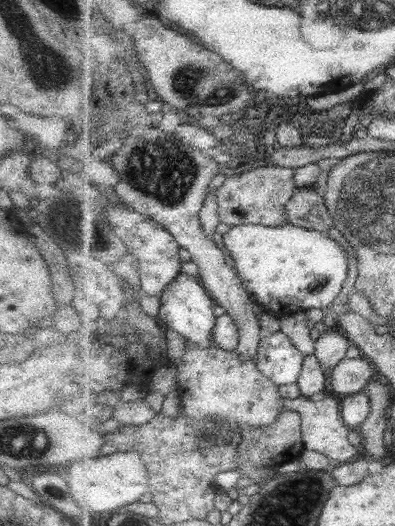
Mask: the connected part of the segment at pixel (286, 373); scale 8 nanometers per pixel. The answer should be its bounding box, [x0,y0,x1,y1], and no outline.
[257,332,304,385]

